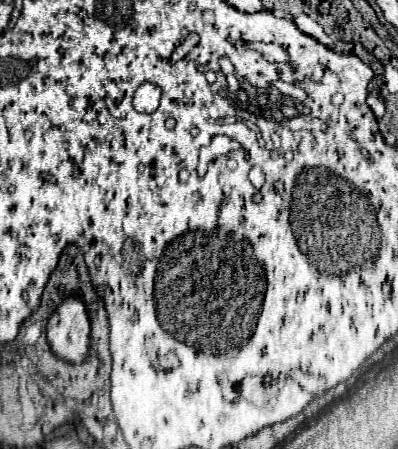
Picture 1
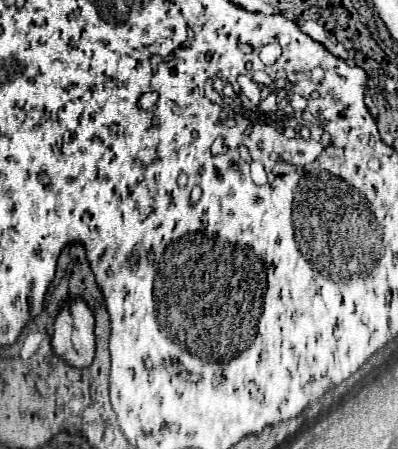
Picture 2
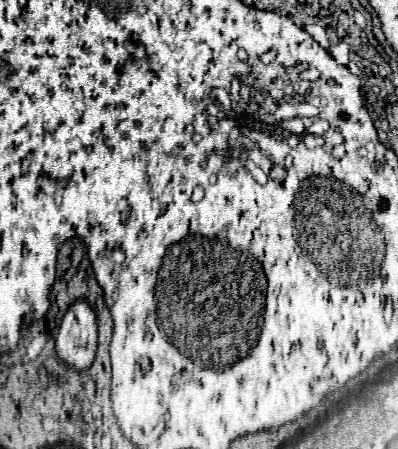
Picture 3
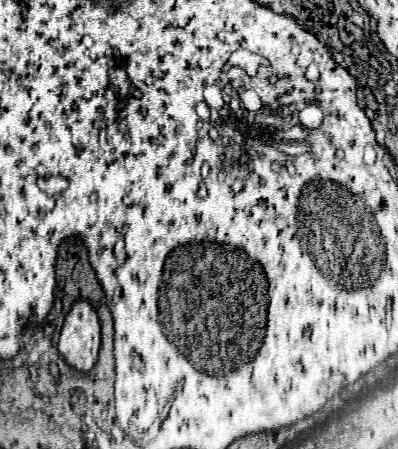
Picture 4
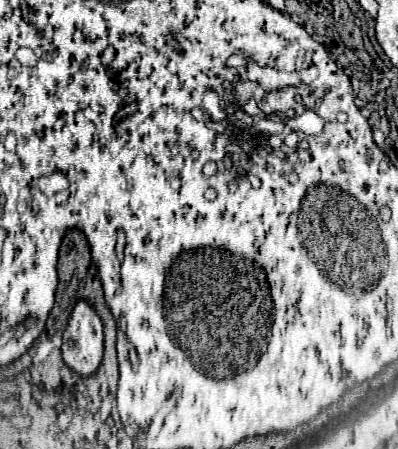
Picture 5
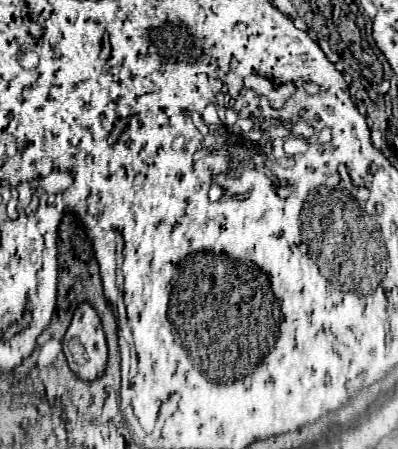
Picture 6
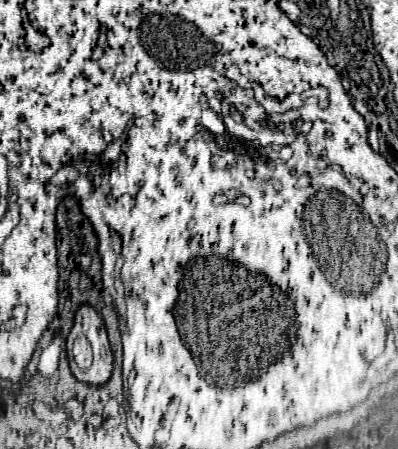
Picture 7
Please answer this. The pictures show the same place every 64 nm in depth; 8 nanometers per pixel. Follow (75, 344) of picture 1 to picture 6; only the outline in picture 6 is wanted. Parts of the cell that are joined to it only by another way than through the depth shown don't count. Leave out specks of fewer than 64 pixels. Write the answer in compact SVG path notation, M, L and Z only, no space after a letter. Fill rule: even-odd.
M84 302L76 308L72 324L64 336L64 354L68 358L68 366L70 370L80 378L80 380L98 380L108 366L108 346L106 346L106 336L102 330L102 322L100 316L96 314L96 310ZM72 338L80 338L84 348L86 348L86 364L76 364L72 354L70 354L70 340Z

